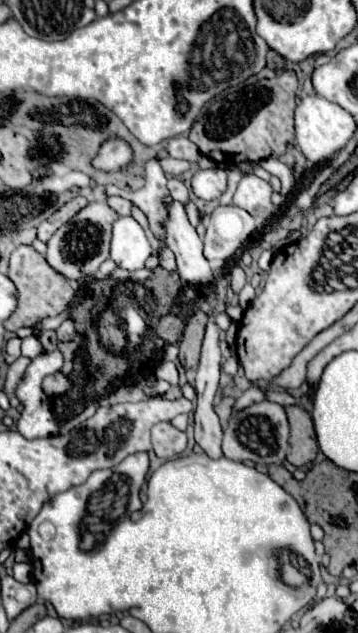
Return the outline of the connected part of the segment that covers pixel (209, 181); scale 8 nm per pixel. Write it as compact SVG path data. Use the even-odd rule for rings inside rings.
M199 169L193 179L191 179L191 185L193 185L193 193L199 197L199 199L219 199L223 195L223 191L227 189L227 171L225 169Z

